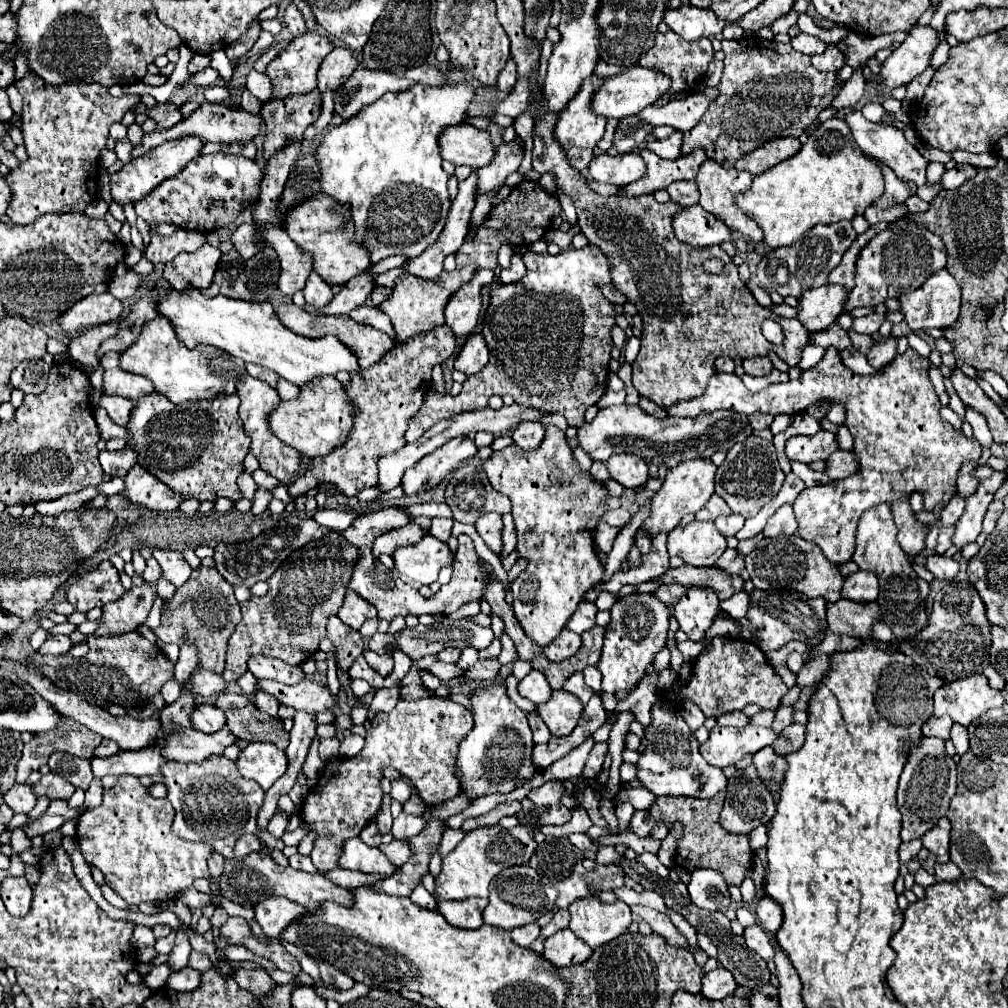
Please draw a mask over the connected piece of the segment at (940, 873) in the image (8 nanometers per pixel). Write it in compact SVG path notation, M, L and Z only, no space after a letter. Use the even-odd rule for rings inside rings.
M947 862L947 864L935 864L935 876L939 880L947 880L947 882L957 882L961 878L961 870L953 864L953 862Z

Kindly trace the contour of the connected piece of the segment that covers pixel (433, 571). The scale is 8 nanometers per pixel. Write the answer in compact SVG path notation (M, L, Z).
M429 534L427 538L423 538L423 542L417 542L415 546L399 546L393 552L393 562L397 572L429 586L437 580L443 564L451 564L451 552L445 542L439 542Z

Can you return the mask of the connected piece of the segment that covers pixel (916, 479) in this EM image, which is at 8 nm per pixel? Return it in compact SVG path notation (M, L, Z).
M831 346L825 350L823 358L813 368L801 372L799 380L789 380L785 384L771 384L759 394L749 392L739 376L715 372L711 376L709 386L703 392L703 396L687 400L687 402L679 402L679 406L671 406L671 410L667 410L667 414L669 416L699 416L701 412L713 412L717 408L731 408L731 410L735 410L739 414L747 414L747 416L755 414L755 412L777 416L777 414L805 412L811 404L817 404L823 400L829 400L831 404L843 404L845 406L845 422L843 424L849 428L849 432L853 436L853 452L857 456L859 470L857 470L857 474L853 474L849 478L833 480L829 484L819 484L813 488L805 488L799 494L799 498L793 504L797 524L799 524L797 534L803 540L817 544L829 562L843 564L843 562L851 560L851 556L855 552L857 522L859 522L861 514L865 510L885 502L891 506L891 512L895 516L895 526L899 530L897 542L901 544L901 548L905 550L907 556L917 556L925 550L925 536L927 536L929 528L921 526L915 520L915 512L909 506L909 496L913 492L921 492L925 498L925 510L931 512L939 502L949 502L953 498L955 478L957 478L961 464L967 460L981 458L981 446L975 440L967 440L949 422L945 422L941 418L941 414L939 414L941 404L939 404L939 398L937 398L933 384L929 380L929 368L931 368L929 358L923 358L913 348L907 348L905 354L899 354L881 372L871 374L871 376L861 376L861 374L855 374L853 370L849 370L841 360L839 350Z

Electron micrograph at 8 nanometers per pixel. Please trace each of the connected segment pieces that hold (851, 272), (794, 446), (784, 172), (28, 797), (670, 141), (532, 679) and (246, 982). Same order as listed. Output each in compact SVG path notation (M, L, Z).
M877 224L871 226L865 234L857 236L857 240L851 244L851 250L847 250L847 254L843 254L843 260L839 262L839 266L835 270L831 270L829 274L829 284L839 284L845 290L851 290L851 286L855 284L855 258L859 256L859 250L867 244L867 240L871 240L871 234L877 234L877 230L885 228L885 224Z
M819 430L813 436L793 436L785 442L785 454L789 460L803 464L825 460L837 450L837 438L833 432Z
M829 118L809 136L795 156L755 176L751 188L735 196L735 204L759 224L767 246L781 248L797 242L815 224L853 220L881 194L881 166L863 156L843 118Z
M15 784L7 794L5 794L5 804L13 810L13 812L31 812L37 804L37 796L33 794L33 788L29 784Z
M675 132L665 140L647 140L645 148L665 160L677 160L681 156L681 132Z
M531 670L521 682L519 682L519 694L533 704L543 704L551 698L551 686L547 686L547 678L539 674L539 670Z
M239 970L233 974L233 978L241 988L249 990L255 996L263 996L275 986L275 982L267 976L265 970Z

